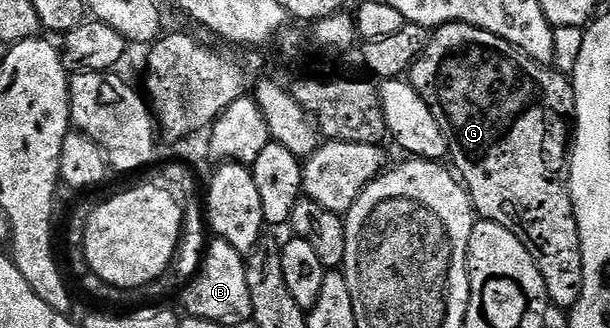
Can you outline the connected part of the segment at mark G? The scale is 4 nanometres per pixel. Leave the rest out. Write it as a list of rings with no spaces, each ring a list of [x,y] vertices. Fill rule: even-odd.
[[[446,23],[438,29],[431,30],[428,46],[424,48],[417,61],[412,64],[410,83],[414,87],[414,91],[418,91],[421,99],[431,107],[434,119],[438,119],[438,127],[448,144],[451,168],[455,170],[464,188],[468,190],[468,198],[472,200],[473,210],[483,220],[502,223],[502,227],[506,227],[506,231],[510,231],[519,239],[522,247],[526,247],[526,251],[530,251],[530,255],[546,283],[549,302],[568,311],[578,303],[578,299],[582,295],[582,247],[578,235],[578,223],[572,206],[572,196],[568,190],[570,142],[574,137],[576,100],[571,80],[565,74],[563,77],[558,70],[548,70],[548,68],[547,64],[530,59],[521,49],[516,49],[510,43],[506,43],[506,39],[502,39],[490,31],[482,31],[478,27],[466,23]]]

